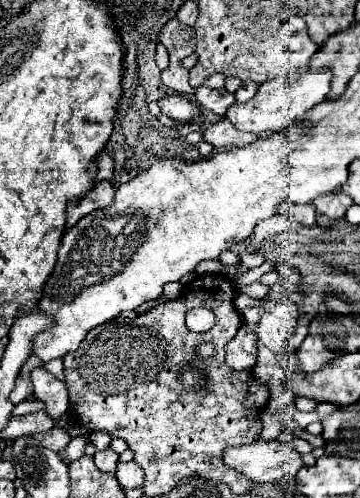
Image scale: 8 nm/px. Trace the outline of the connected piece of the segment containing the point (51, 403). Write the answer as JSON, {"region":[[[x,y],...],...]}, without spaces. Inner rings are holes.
{"region":[[[34,368],[30,378],[34,384],[34,396],[44,402],[46,414],[56,422],[56,426],[64,428],[66,422],[60,420],[60,416],[68,410],[68,390],[64,382],[50,374],[46,368]]]}

